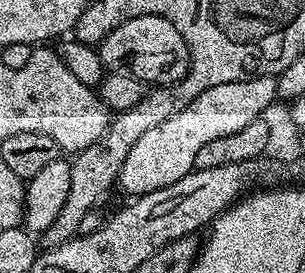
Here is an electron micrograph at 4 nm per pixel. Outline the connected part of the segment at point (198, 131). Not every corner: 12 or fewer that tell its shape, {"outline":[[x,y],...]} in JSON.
{"outline":[[276,76],[205,86],[134,143],[127,196],[191,173],[203,144],[277,100]]}

